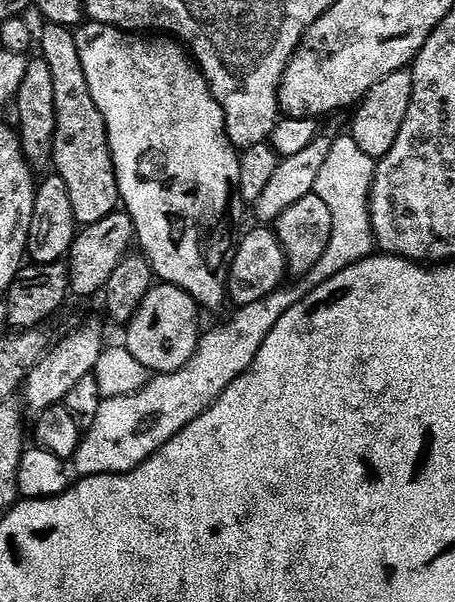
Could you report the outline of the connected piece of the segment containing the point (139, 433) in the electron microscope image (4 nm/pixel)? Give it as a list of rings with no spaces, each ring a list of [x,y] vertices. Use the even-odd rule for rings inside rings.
[[[353,135],[334,137],[332,151],[320,170],[320,179],[316,179],[313,191],[324,199],[328,211],[332,211],[332,239],[328,239],[328,247],[320,263],[316,263],[306,277],[283,284],[273,293],[264,295],[264,299],[256,299],[256,303],[241,306],[235,312],[238,314],[219,329],[211,333],[203,332],[192,359],[188,359],[184,367],[151,376],[148,384],[138,393],[103,399],[96,411],[96,419],[92,419],[89,429],[81,434],[78,450],[72,455],[72,469],[79,478],[127,473],[147,461],[157,449],[168,443],[168,439],[188,427],[192,419],[212,407],[216,398],[240,374],[248,371],[248,367],[252,367],[252,359],[256,359],[264,339],[268,339],[272,327],[284,319],[293,305],[303,301],[313,289],[328,279],[340,275],[340,271],[360,263],[375,252],[370,218],[370,188],[375,164],[375,158],[364,155],[364,151],[356,147]]]

